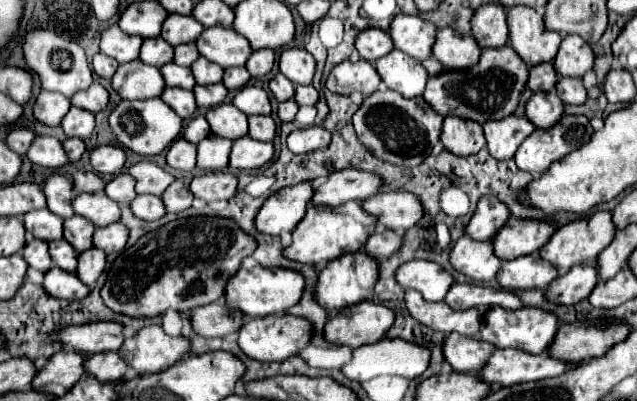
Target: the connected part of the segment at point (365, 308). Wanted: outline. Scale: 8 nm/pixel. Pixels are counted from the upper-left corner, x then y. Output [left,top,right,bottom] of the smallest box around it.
[325,302,395,348]

